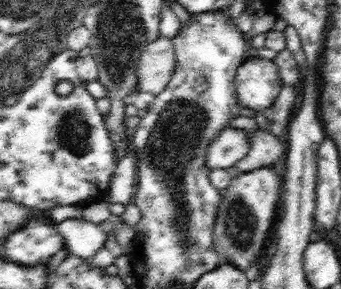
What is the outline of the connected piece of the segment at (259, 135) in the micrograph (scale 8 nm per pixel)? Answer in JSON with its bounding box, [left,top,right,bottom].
[233,127,286,172]

